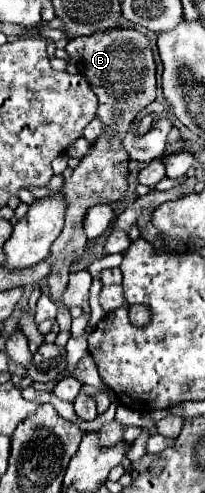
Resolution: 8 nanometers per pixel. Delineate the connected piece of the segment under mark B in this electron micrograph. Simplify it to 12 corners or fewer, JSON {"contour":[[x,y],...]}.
{"contour":[[135,29],[69,39],[99,99],[99,139],[65,181],[47,287],[63,305],[89,207],[123,199],[123,137],[157,95]]}

